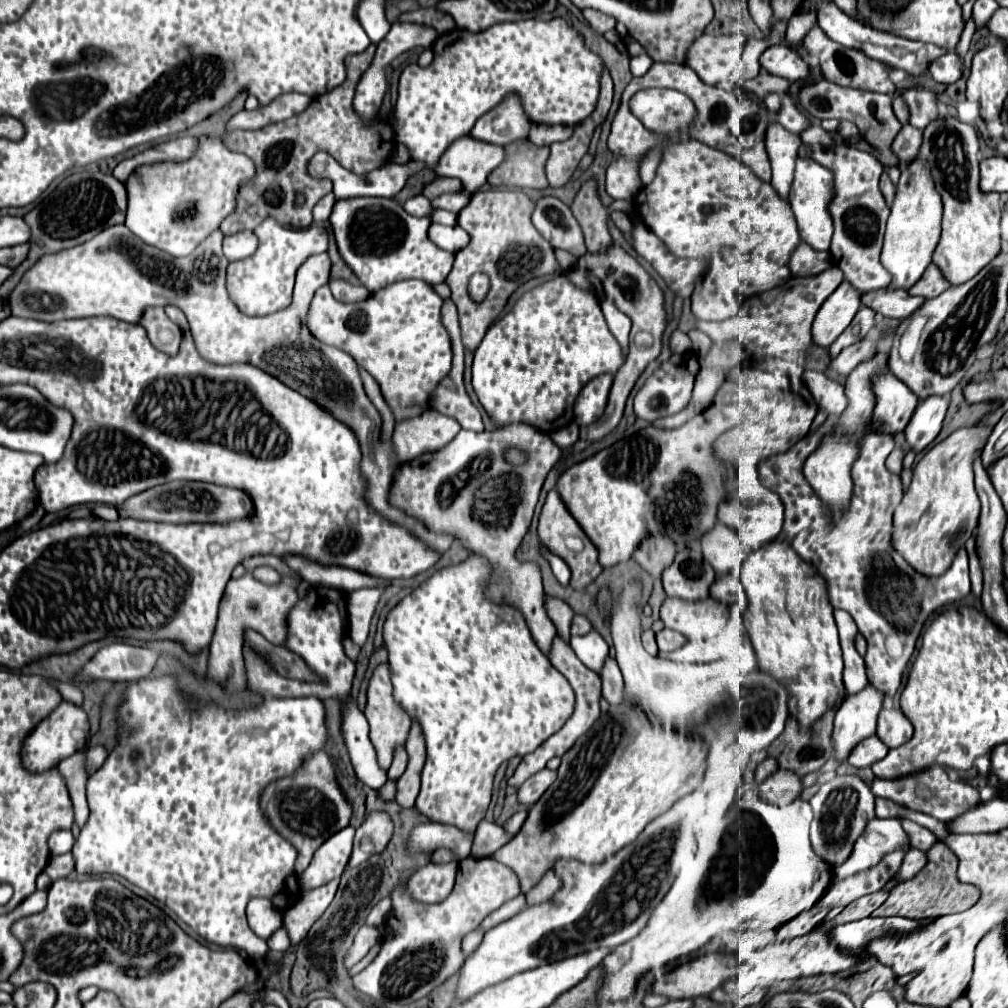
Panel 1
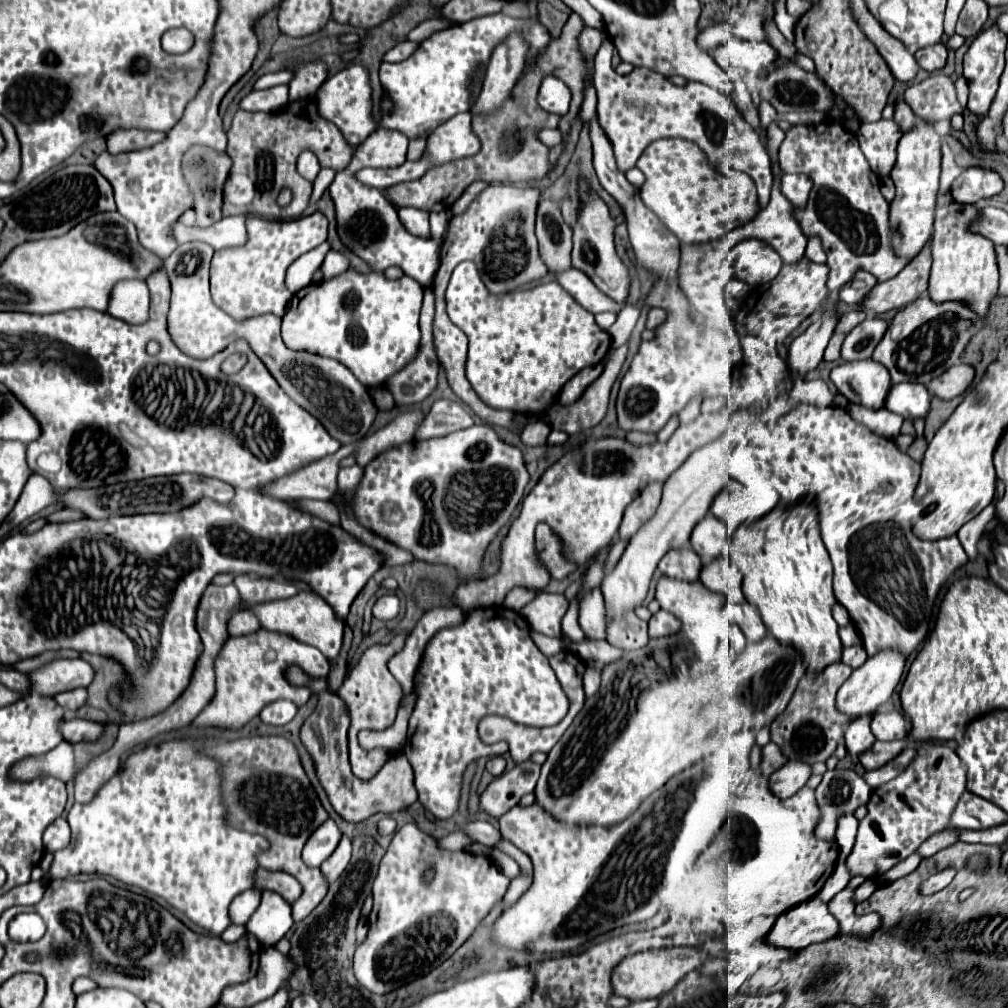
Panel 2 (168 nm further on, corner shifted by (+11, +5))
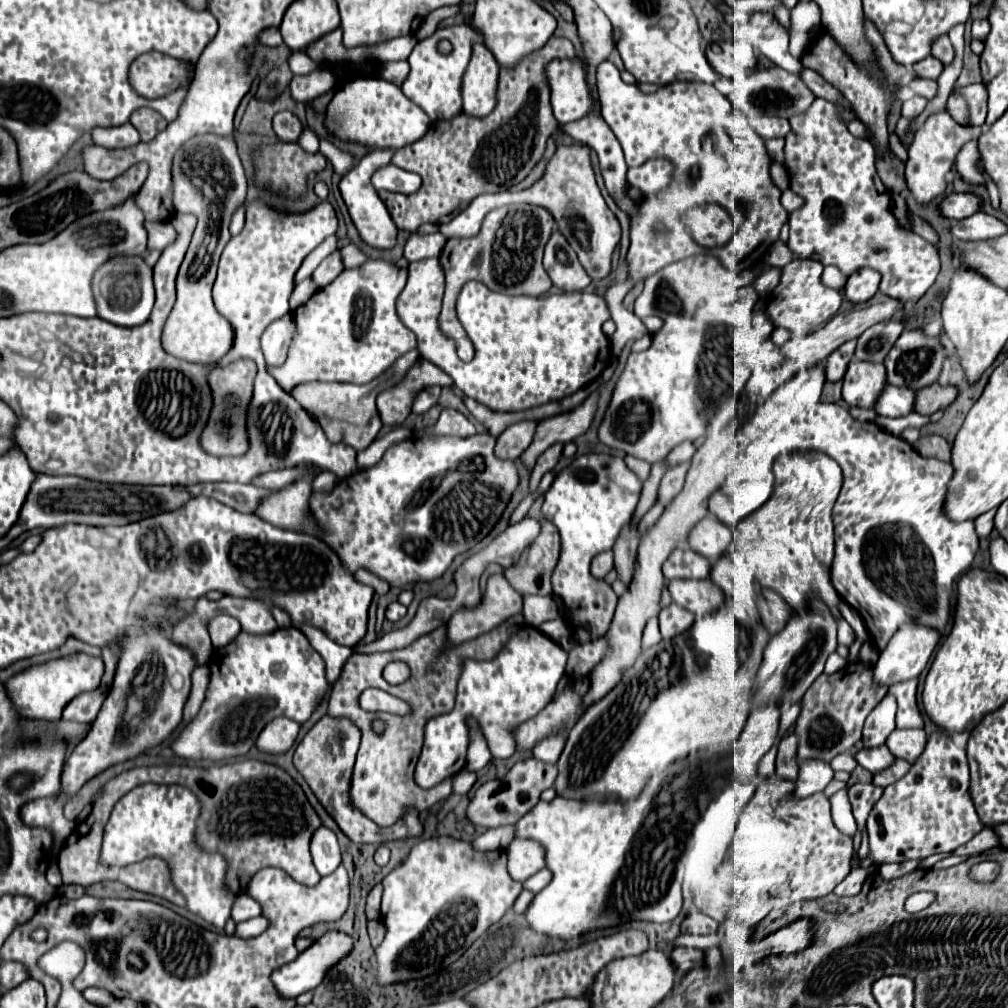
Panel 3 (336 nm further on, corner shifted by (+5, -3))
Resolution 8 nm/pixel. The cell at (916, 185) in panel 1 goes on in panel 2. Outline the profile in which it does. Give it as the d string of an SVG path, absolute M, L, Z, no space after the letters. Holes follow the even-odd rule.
M918 120L914 130L906 132L898 142L898 158L890 172L896 186L896 196L890 202L890 248L896 256L912 260L932 238L934 206L940 178L940 136L932 124Z

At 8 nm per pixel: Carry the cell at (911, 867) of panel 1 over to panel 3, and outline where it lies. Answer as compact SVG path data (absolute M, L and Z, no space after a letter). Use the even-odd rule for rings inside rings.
M982 828L980 834L976 834L976 836L974 836L970 842L966 842L964 846L956 848L954 854L958 854L958 856L974 856L974 854L982 854L982 852L986 852L986 850L992 850L992 848L996 848L996 846L1000 846L998 834L996 834L994 830Z

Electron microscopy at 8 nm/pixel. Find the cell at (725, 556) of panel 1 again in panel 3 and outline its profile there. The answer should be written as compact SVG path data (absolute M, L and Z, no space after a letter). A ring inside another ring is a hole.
M712 514L704 516L688 534L688 546L694 552L704 554L712 564L728 552L730 542L732 542L730 528L724 526L724 522L720 522ZM712 524L718 524L718 526L712 526Z

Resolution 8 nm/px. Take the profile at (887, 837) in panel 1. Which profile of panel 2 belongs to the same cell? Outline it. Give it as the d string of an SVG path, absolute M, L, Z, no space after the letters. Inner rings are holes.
M846 814L838 820L838 860L846 860L854 848L858 832L858 818L854 814Z

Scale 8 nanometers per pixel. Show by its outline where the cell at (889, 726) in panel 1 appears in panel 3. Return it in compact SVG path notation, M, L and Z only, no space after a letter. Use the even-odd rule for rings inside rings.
M894 730L888 740L886 746L890 748L890 752L896 758L902 758L910 764L914 764L918 760L918 756L924 752L928 742L928 736L924 730Z

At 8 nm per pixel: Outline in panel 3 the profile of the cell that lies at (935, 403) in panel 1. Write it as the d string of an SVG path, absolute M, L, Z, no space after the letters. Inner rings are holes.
M884 386L882 394L878 396L874 410L880 416L906 416L912 412L912 402L914 402L914 390L908 388L898 388L898 386Z

